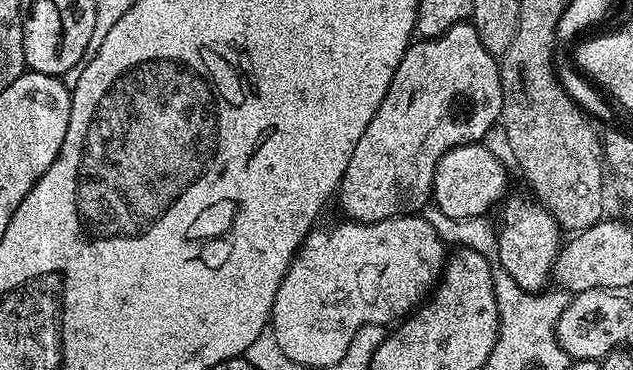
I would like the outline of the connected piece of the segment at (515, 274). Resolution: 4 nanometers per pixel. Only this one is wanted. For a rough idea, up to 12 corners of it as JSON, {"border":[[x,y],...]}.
{"border":[[535,199],[503,205],[494,256],[522,290],[550,284],[560,223]]}

